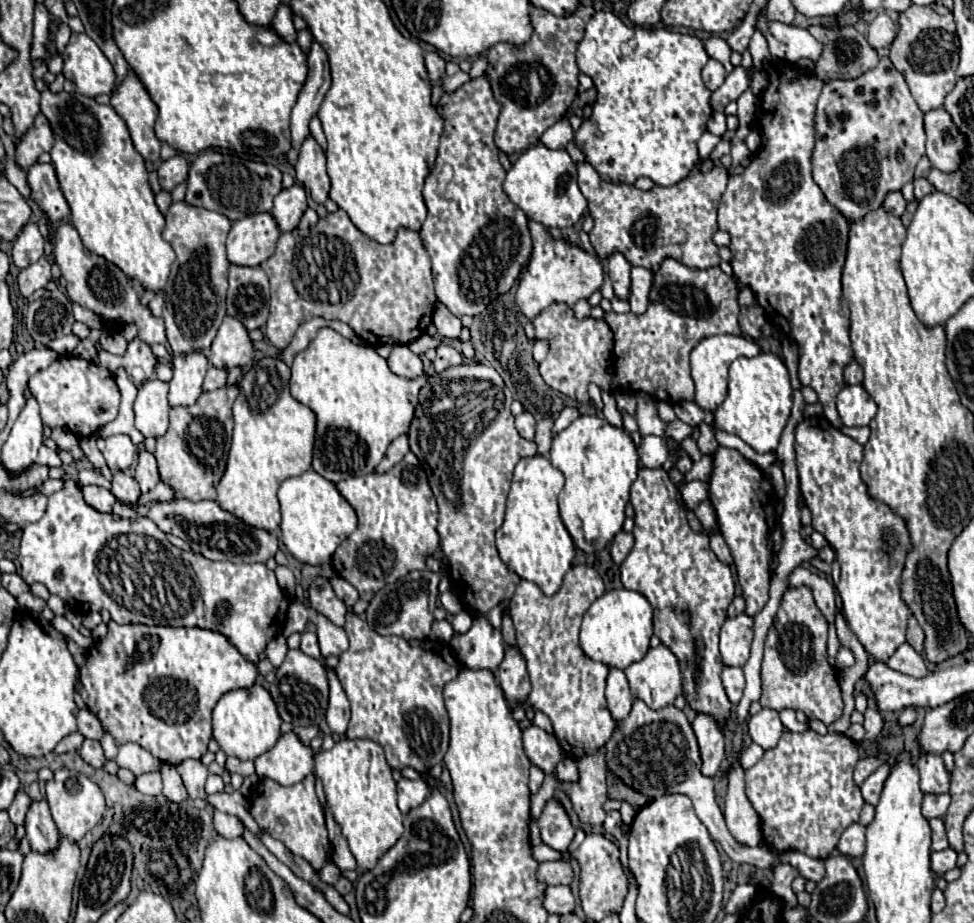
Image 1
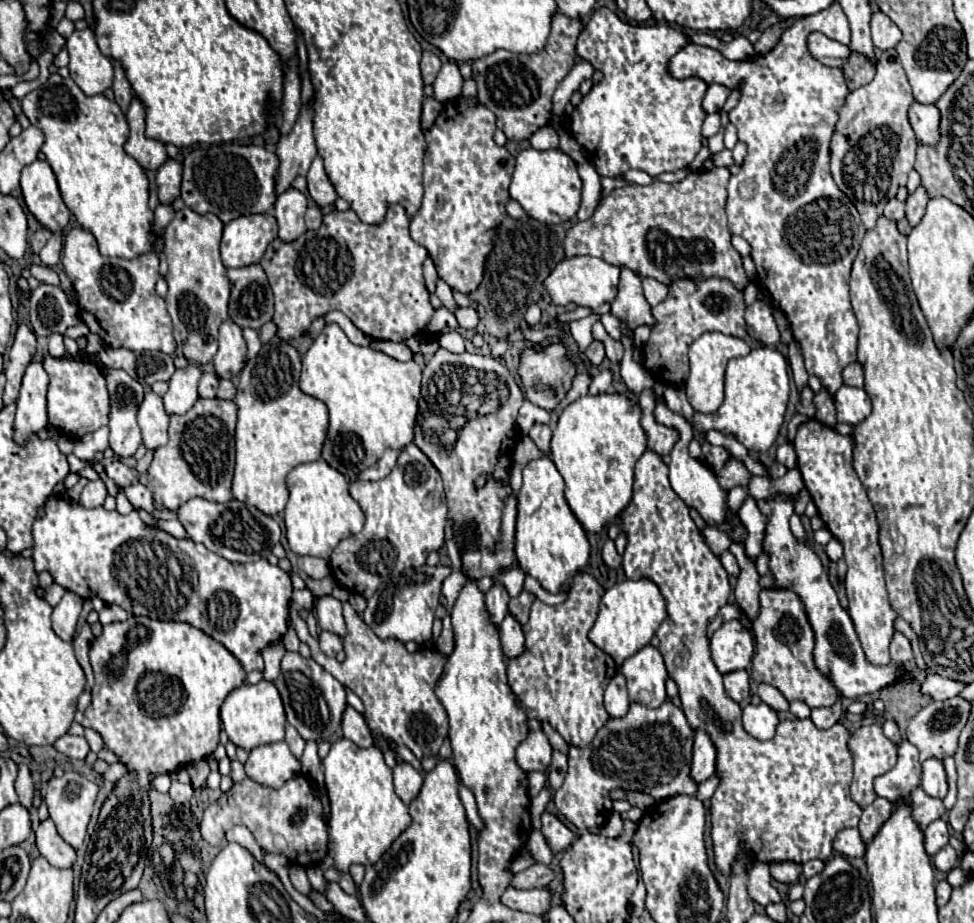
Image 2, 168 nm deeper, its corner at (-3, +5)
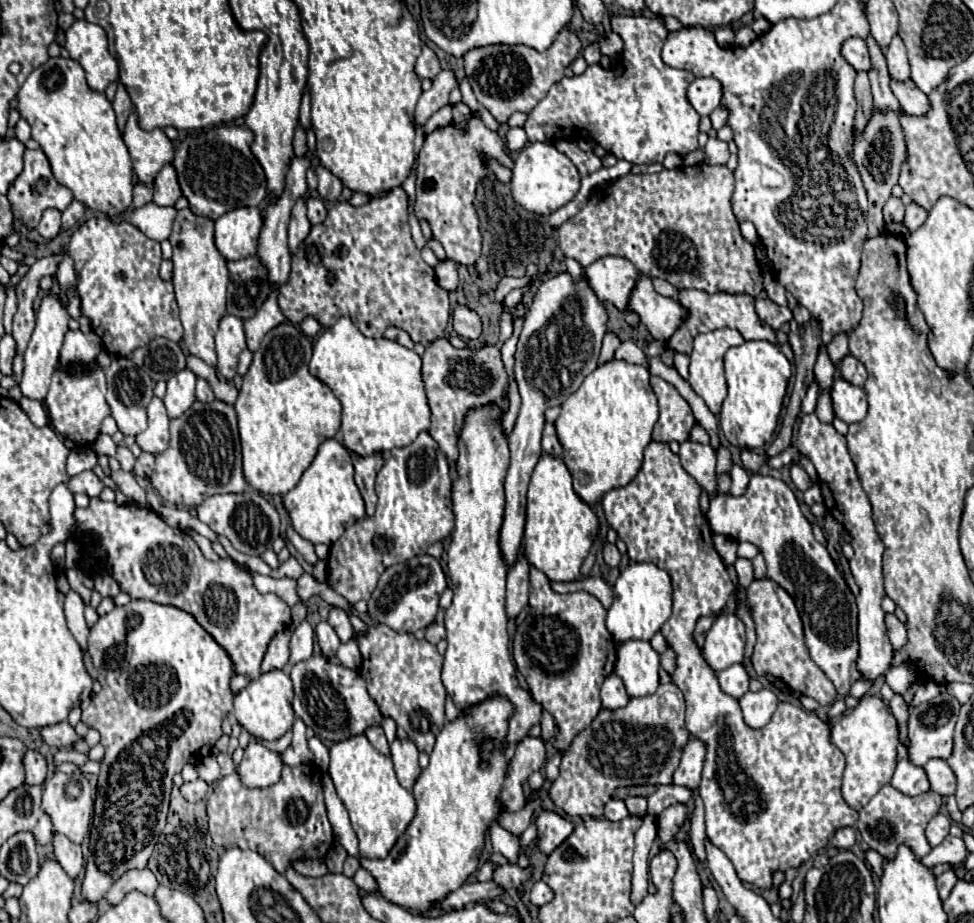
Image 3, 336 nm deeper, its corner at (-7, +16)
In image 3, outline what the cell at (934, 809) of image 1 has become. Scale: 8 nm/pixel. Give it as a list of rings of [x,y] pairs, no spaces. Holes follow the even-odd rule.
[[[887,784],[869,800],[869,804],[863,810],[859,810],[857,830],[863,836],[863,840],[869,844],[869,848],[877,850],[883,858],[893,856],[893,852],[897,852],[901,844],[909,844],[913,854],[921,860],[925,854],[931,852],[931,846],[925,838],[925,826],[939,812],[941,804],[943,798],[937,796],[935,792],[905,796],[899,790],[895,790],[891,784]]]

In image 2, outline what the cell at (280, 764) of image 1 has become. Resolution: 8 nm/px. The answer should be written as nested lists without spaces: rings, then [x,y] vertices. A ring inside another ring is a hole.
[[[285,741],[255,747],[245,763],[249,779],[279,789],[285,781],[301,773],[301,761],[291,753]]]

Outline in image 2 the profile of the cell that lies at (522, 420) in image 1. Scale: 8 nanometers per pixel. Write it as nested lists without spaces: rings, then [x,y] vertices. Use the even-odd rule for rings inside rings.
[[[535,423],[531,429],[529,429],[529,437],[537,443],[537,447],[549,455],[549,443],[551,443],[551,427],[549,425],[543,425],[543,423]]]

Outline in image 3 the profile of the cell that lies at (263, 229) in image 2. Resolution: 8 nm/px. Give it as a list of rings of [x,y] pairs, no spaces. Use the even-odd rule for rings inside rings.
[[[259,208],[229,210],[225,212],[225,216],[215,220],[215,246],[225,260],[243,260],[245,256],[255,256],[261,226],[263,226],[263,212]]]

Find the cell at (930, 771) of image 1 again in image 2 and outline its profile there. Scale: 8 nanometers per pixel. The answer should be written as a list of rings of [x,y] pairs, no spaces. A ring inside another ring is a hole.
[[[927,759],[923,763],[921,789],[927,795],[939,797],[939,799],[943,799],[947,795],[947,775],[945,775],[945,767],[939,759]]]

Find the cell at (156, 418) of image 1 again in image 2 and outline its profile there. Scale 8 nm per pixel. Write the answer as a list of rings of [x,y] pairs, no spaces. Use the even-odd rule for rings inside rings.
[[[145,393],[145,399],[137,411],[137,423],[141,427],[143,443],[147,449],[157,449],[167,443],[169,415],[165,413],[163,399],[157,393]]]

